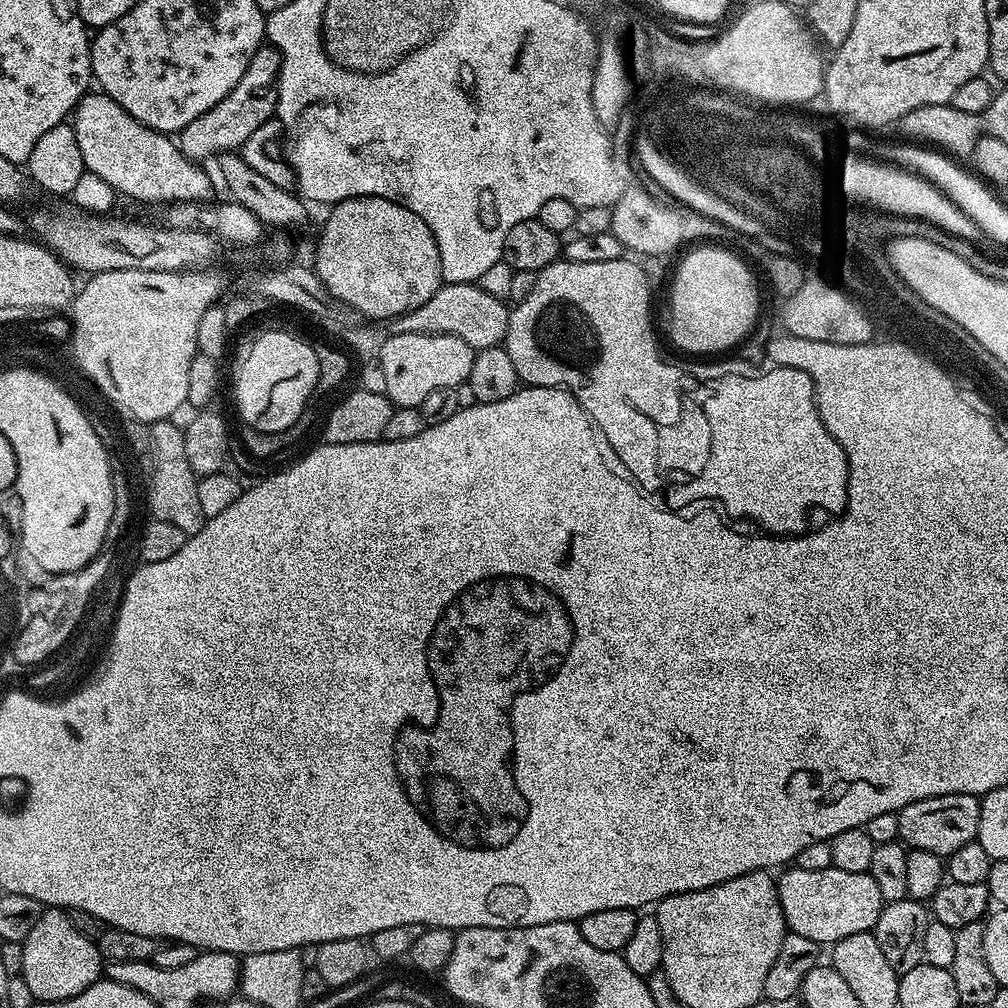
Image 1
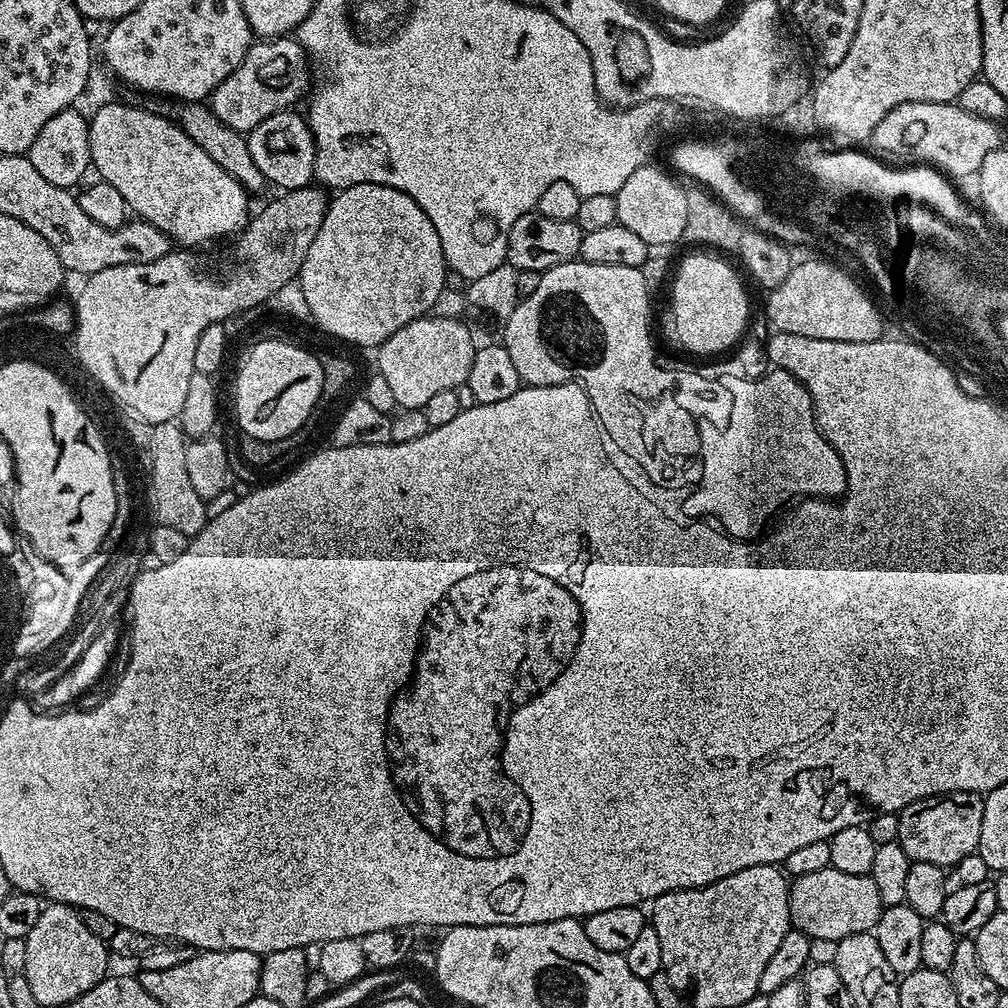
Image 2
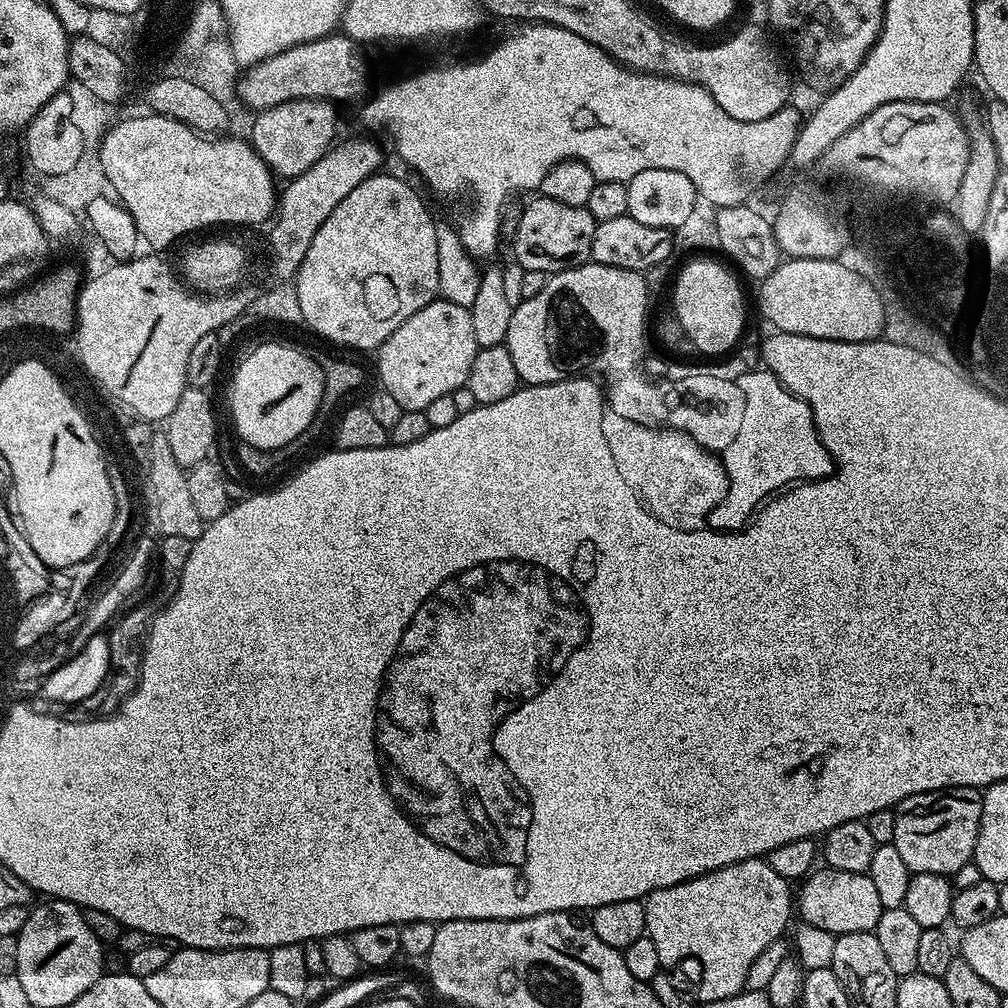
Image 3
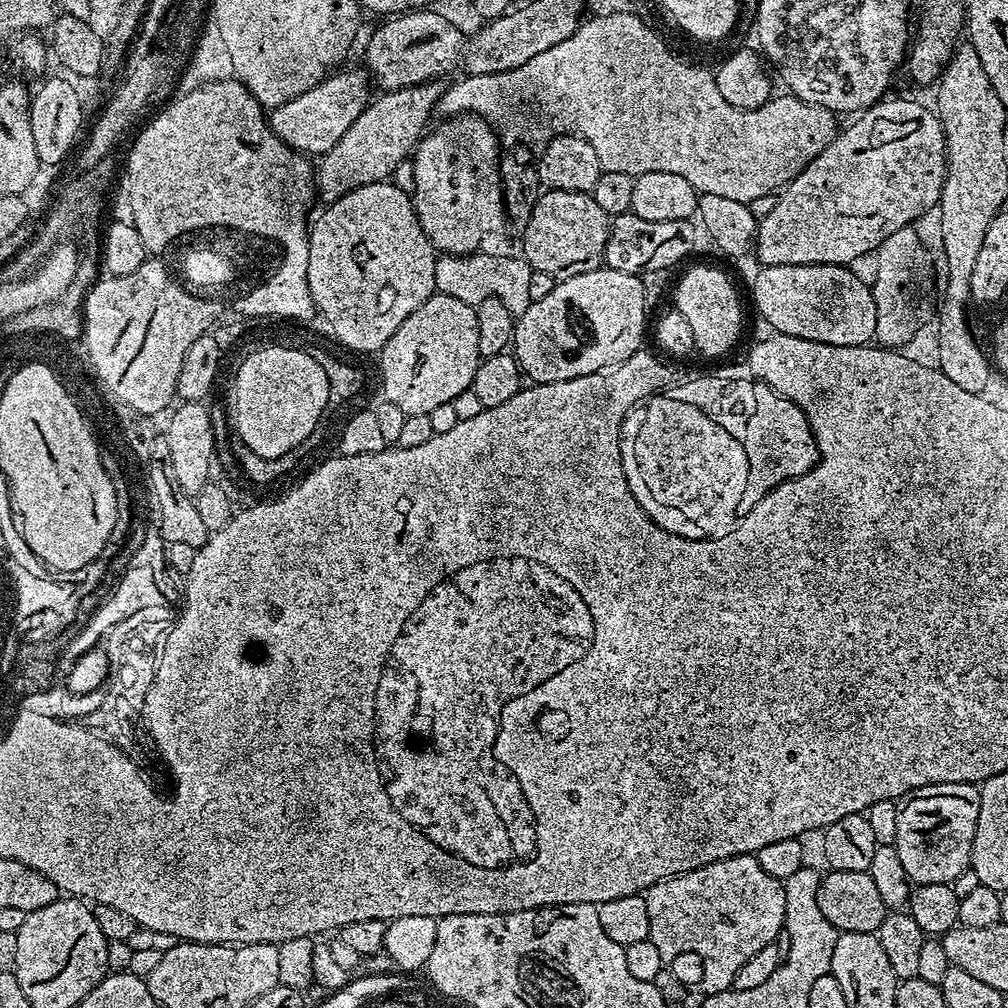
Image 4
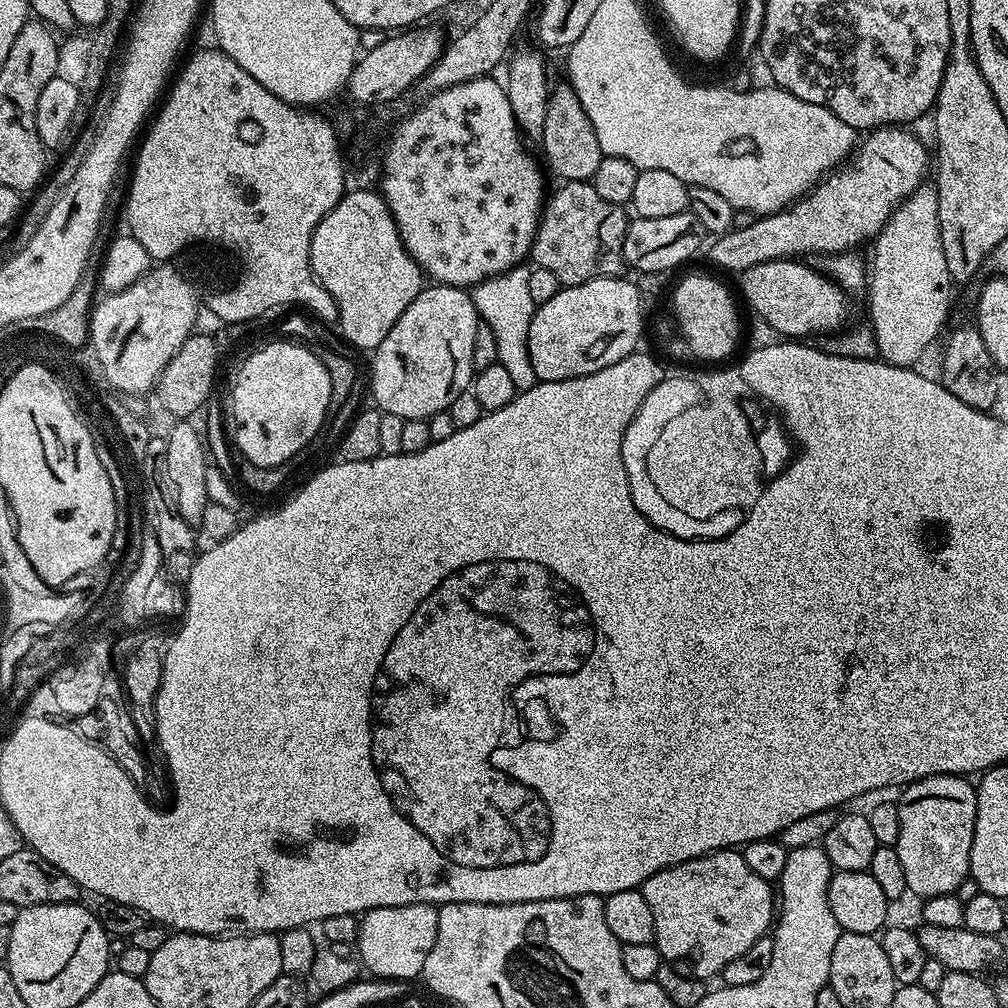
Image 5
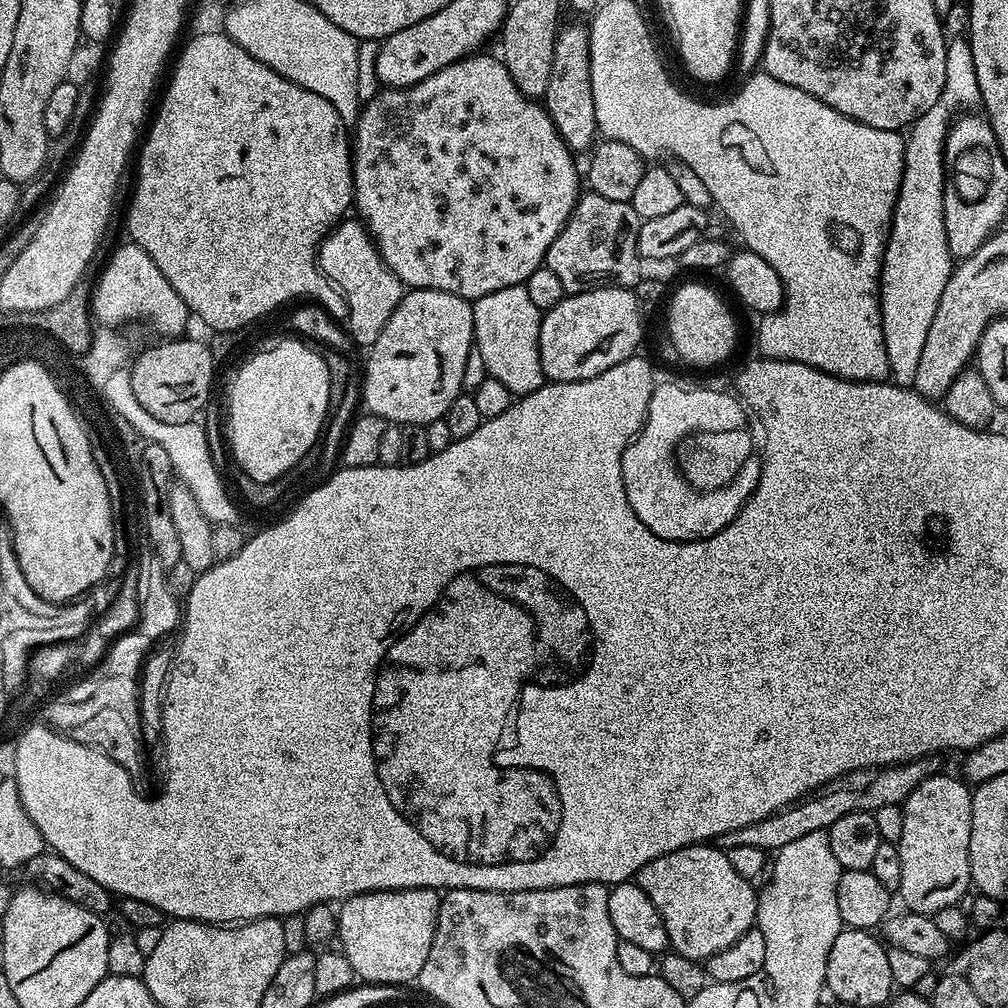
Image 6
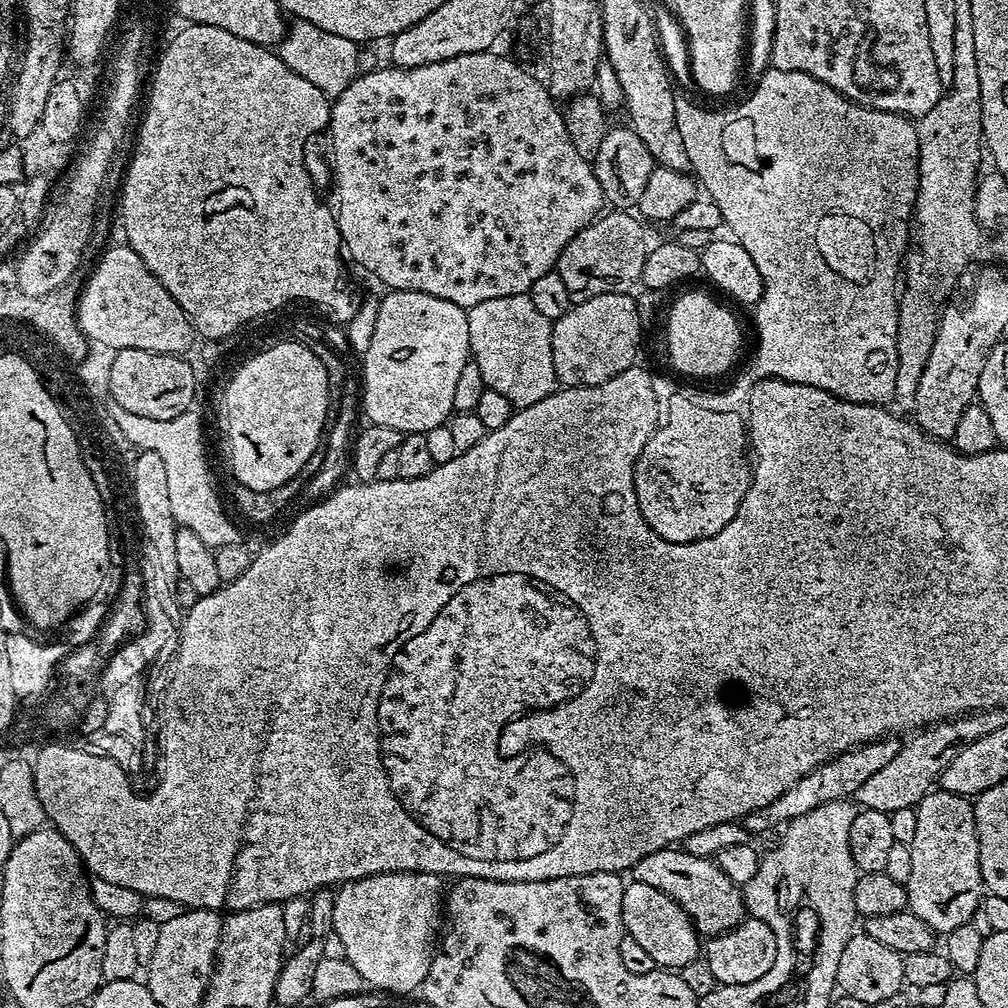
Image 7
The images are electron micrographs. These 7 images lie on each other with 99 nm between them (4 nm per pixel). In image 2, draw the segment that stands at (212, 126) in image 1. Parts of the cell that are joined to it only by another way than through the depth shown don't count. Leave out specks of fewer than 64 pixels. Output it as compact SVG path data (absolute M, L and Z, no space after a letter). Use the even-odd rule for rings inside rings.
M288 34L279 38L264 38L253 43L247 54L242 58L240 65L213 90L210 97L211 112L235 132L241 134L252 132L254 126L258 126L258 122L266 122L266 118L270 118L270 114L278 114L291 109L295 105L292 103L304 91L306 91L305 93L309 91L307 59L309 60L309 57L306 55L303 46L300 45L300 41Z

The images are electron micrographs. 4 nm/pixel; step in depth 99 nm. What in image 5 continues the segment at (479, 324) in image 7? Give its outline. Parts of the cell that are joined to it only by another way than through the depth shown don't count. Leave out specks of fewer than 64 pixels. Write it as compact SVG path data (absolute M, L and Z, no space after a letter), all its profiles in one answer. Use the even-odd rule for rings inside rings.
M517 266L509 272L503 272L484 280L471 289L470 295L476 313L481 321L494 330L494 346L497 347L496 363L506 366L510 373L510 379L517 390L532 388L538 383L534 374L534 366L530 362L528 353L528 335L530 334L530 322L534 318L538 305L534 298L530 298L530 274L532 268Z

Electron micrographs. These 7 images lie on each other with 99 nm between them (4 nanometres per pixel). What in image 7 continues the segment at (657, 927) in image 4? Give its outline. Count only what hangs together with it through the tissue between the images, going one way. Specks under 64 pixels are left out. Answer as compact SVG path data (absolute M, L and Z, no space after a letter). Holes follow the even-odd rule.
M669 846L638 857L631 864L630 873L632 880L654 886L671 898L694 922L697 933L715 934L725 931L737 919L738 894L732 890L733 877L727 876L705 856L686 853L680 846Z

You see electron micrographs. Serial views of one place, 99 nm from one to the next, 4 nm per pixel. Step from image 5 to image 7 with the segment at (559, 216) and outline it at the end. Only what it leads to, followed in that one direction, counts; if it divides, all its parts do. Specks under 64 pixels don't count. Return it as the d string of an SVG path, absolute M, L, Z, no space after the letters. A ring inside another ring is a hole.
M628 210L605 211L561 250L554 270L573 297L587 298L611 292L628 294L633 291L632 287L637 287L649 245L644 244L645 225L632 215Z

